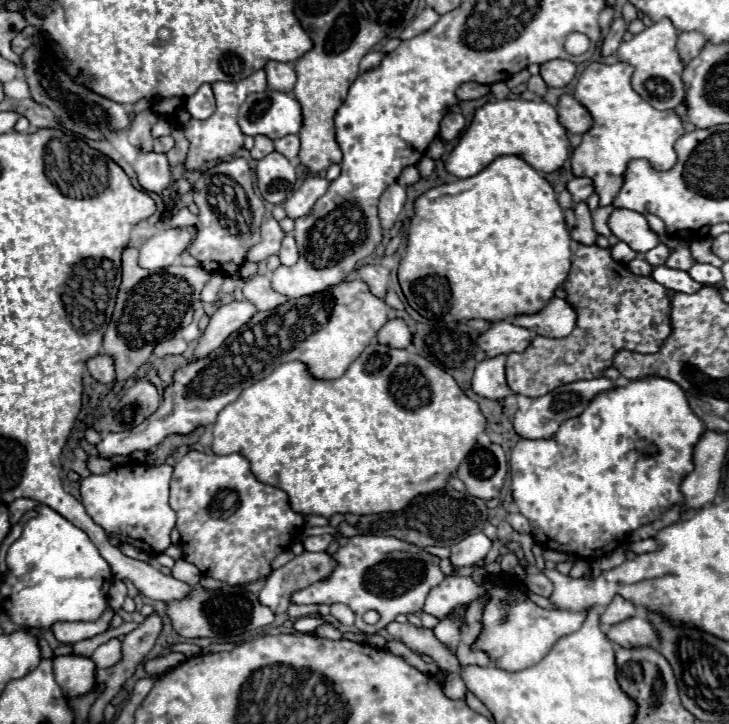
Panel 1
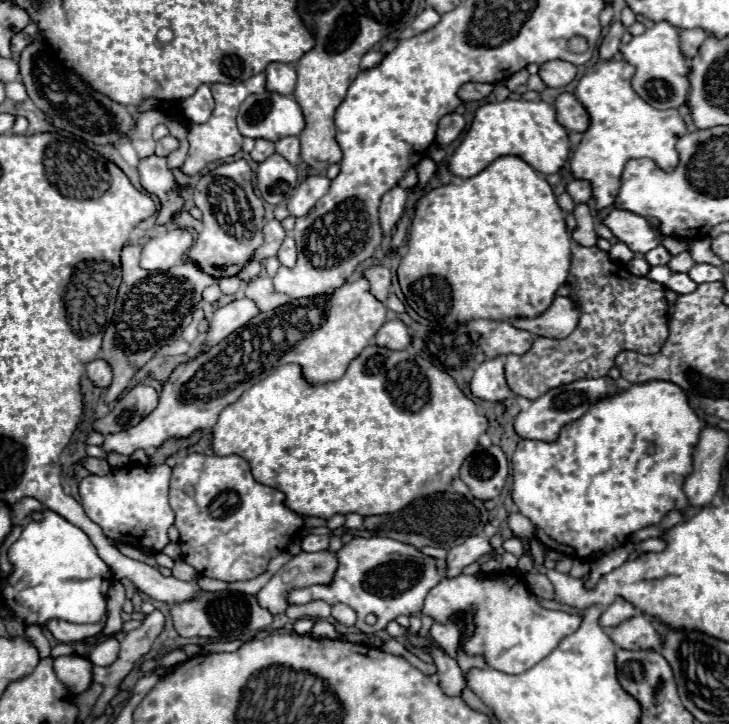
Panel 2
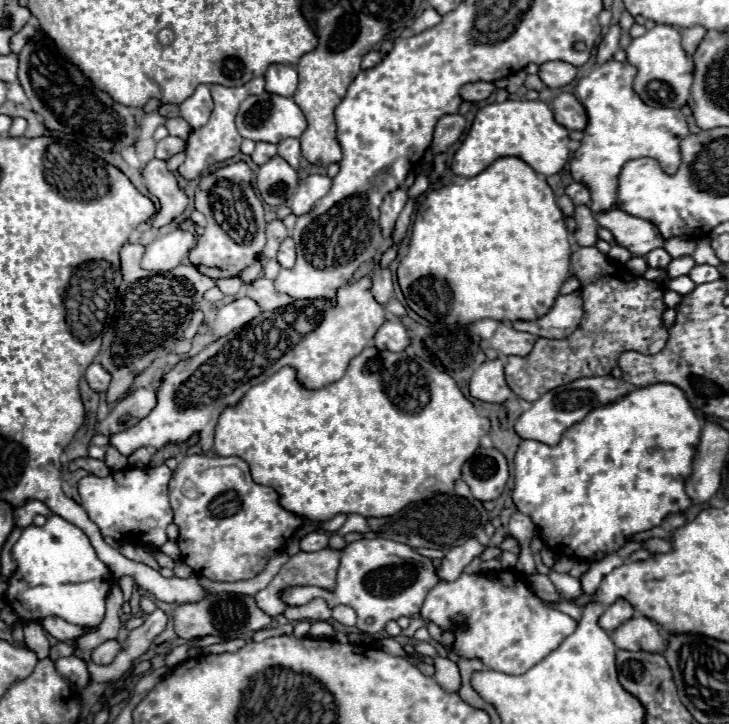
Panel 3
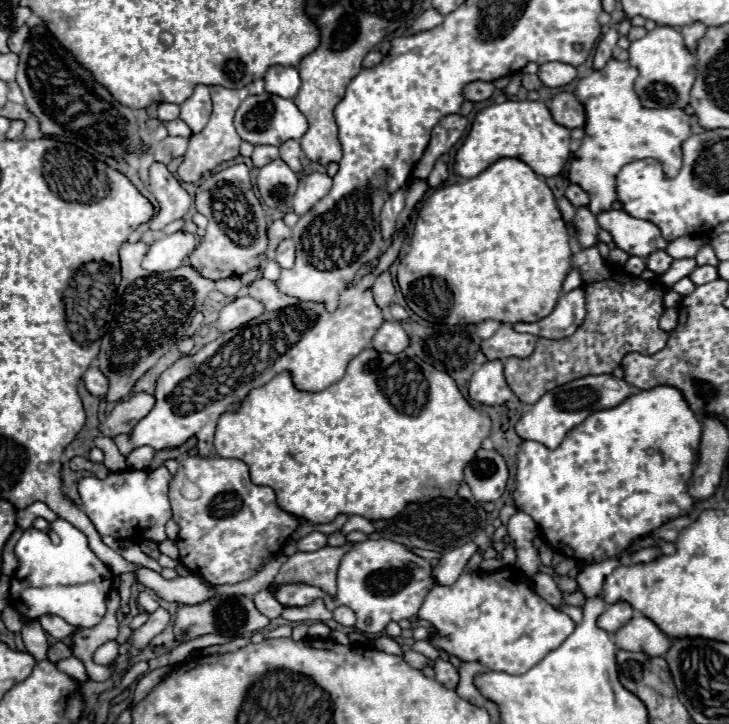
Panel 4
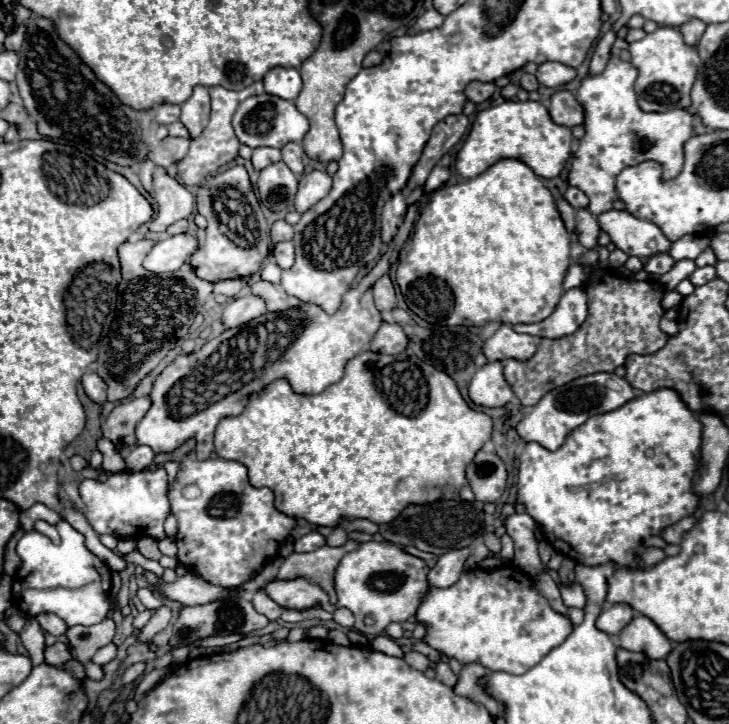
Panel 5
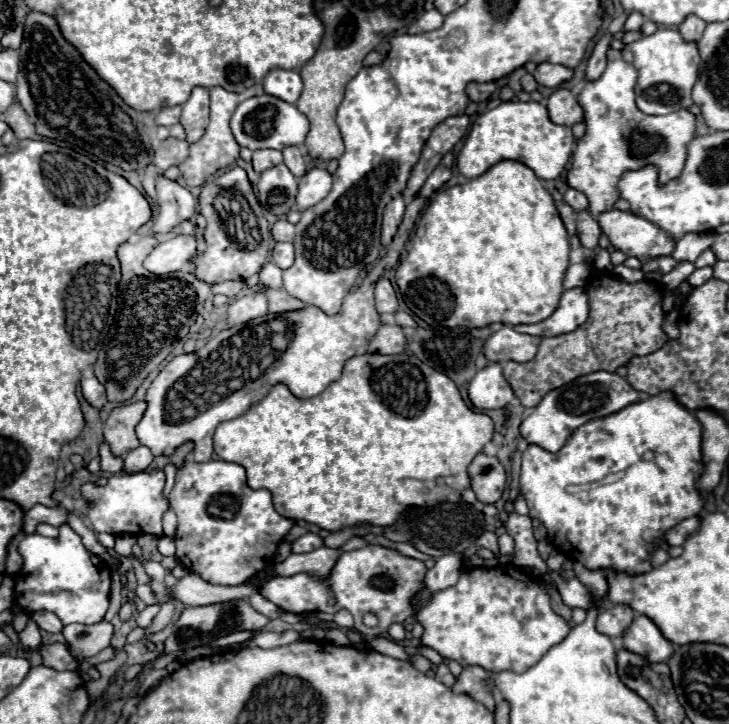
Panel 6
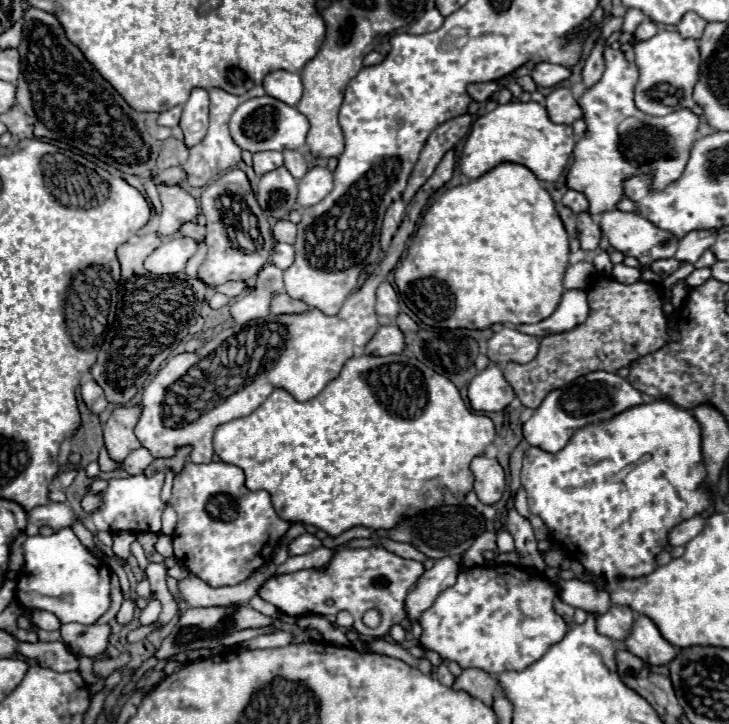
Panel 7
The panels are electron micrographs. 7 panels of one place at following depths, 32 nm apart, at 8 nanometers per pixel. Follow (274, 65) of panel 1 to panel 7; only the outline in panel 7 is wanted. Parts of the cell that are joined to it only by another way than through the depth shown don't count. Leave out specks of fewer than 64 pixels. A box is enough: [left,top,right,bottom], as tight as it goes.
[264,70,302,106]

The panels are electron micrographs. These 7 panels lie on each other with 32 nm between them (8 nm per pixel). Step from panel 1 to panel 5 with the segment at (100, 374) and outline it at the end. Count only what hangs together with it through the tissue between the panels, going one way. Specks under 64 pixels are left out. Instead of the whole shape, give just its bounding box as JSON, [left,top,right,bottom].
[82,372,106,406]

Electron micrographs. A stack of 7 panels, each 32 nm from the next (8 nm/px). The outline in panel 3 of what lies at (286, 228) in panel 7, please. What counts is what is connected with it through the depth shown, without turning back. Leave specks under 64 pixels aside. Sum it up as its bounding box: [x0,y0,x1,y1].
[262,220,290,258]

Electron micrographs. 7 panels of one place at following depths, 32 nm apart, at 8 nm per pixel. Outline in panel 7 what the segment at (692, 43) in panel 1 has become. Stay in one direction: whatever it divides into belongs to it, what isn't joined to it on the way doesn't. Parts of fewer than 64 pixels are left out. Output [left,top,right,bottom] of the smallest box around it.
[676,12,706,40]

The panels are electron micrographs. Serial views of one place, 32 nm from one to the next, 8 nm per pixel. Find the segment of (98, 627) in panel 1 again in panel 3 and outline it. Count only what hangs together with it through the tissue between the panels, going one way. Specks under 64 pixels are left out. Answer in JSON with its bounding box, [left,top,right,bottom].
[42,618,92,642]

